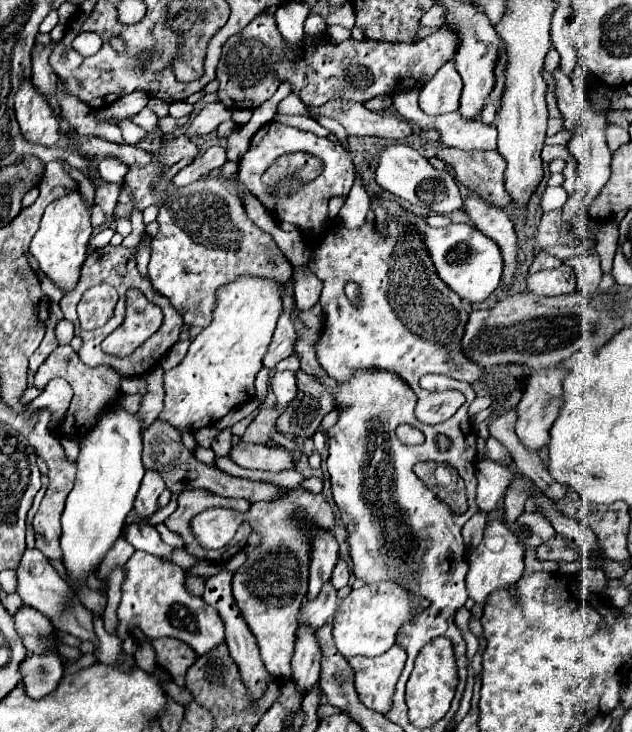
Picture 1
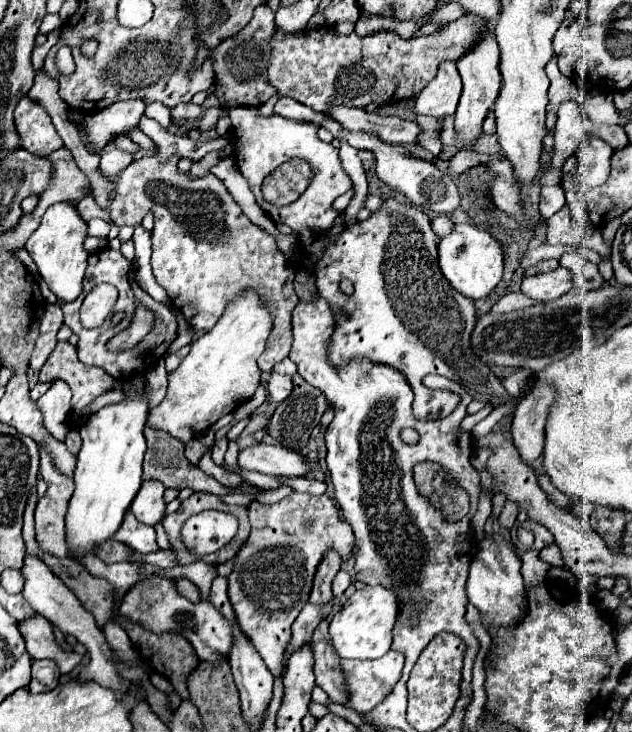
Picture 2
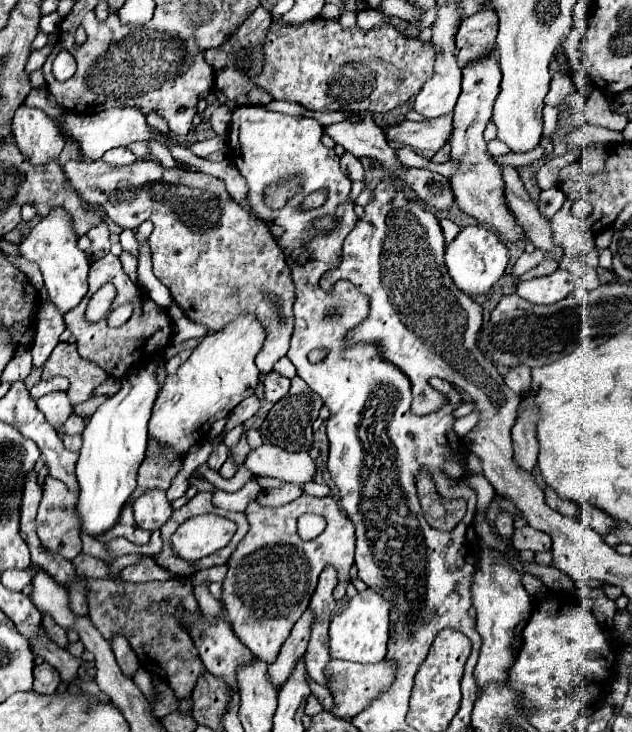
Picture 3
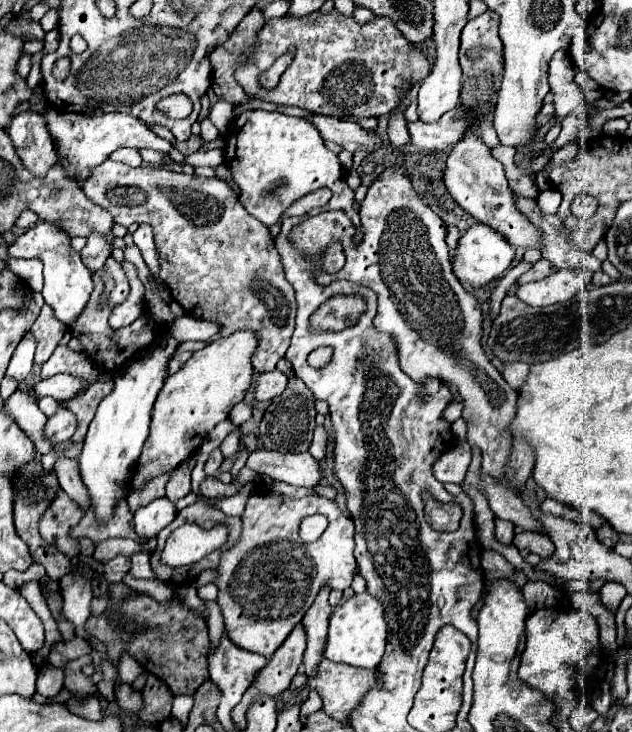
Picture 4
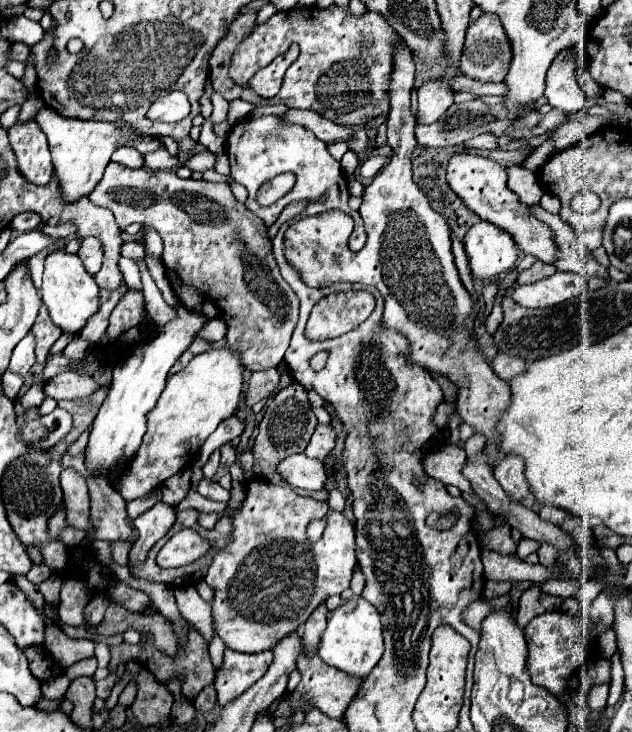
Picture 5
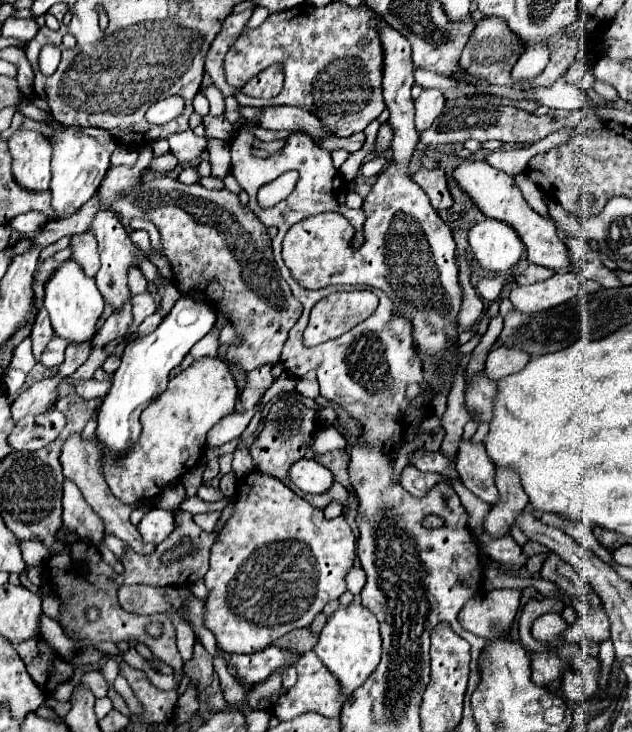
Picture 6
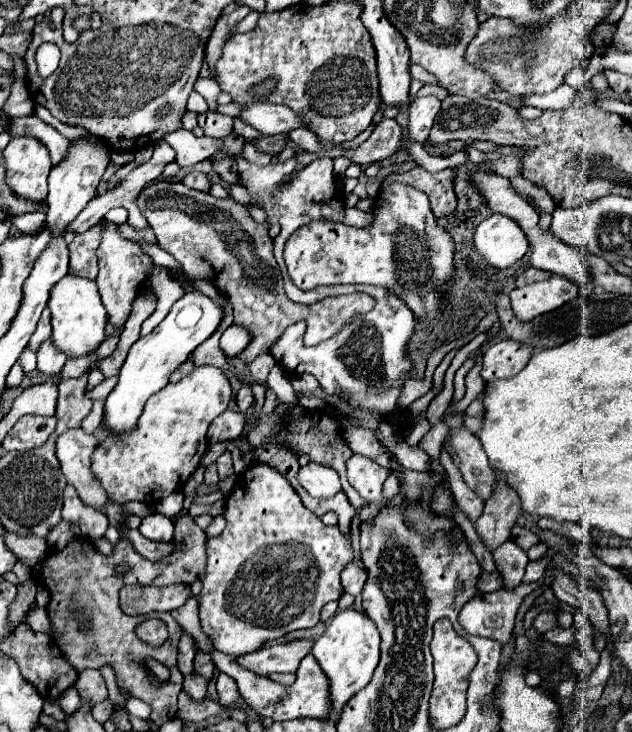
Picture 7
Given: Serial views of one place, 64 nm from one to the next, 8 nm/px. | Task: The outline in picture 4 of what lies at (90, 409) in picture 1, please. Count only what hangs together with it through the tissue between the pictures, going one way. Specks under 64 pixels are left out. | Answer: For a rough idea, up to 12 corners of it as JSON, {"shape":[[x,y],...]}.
{"shape":[[58,346],[42,364],[42,378],[62,372],[94,384],[96,364],[86,354]]}

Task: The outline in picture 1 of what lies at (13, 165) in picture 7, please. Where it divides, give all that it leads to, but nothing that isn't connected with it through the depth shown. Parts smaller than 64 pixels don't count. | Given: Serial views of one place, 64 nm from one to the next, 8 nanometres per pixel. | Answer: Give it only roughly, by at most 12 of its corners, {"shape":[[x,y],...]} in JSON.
{"shape":[[30,80],[16,92],[16,120],[32,144],[58,144],[58,122]]}

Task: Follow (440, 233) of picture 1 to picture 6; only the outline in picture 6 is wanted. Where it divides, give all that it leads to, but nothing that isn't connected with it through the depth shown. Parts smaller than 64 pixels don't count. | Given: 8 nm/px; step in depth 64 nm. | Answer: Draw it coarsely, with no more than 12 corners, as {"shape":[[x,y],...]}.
{"shape":[[494,218],[468,242],[478,264],[510,270],[526,250],[516,230]]}

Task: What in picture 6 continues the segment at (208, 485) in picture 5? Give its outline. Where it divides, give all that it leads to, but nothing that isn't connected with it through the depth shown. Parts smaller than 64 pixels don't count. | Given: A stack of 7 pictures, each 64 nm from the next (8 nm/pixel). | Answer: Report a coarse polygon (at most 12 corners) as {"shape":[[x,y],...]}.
{"shape":[[204,484],[198,490],[198,498],[204,502],[224,500],[218,488]]}

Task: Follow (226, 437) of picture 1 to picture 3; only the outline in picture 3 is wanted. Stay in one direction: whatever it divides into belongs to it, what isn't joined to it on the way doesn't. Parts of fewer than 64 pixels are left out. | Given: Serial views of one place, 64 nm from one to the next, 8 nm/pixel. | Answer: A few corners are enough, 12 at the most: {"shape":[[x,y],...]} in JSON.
{"shape":[[220,442],[210,458],[208,468],[220,470],[228,458],[226,446]]}

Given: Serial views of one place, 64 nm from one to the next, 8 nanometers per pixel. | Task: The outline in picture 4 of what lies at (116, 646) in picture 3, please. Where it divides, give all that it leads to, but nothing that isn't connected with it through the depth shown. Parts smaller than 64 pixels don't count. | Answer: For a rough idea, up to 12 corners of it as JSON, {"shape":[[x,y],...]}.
{"shape":[[122,654],[118,674],[122,684],[132,684],[144,668]]}

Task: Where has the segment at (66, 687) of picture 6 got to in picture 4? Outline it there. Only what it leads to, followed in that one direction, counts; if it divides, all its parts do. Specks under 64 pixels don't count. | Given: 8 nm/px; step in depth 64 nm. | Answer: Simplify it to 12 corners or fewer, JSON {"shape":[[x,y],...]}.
{"shape":[[50,664],[38,670],[38,694],[54,698],[64,672]]}

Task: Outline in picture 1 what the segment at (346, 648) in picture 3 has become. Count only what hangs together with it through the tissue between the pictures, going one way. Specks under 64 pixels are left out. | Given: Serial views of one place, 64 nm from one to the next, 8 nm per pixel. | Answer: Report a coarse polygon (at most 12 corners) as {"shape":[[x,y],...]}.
{"shape":[[390,582],[352,590],[332,636],[344,658],[384,654],[416,604]]}

